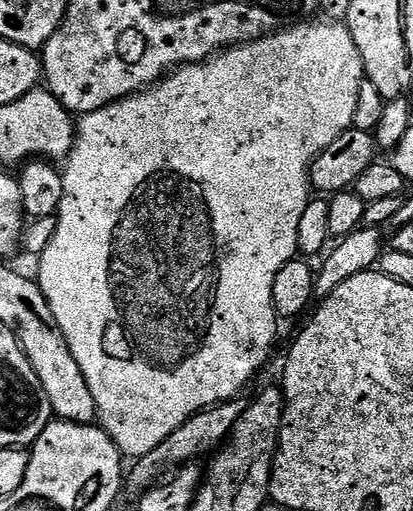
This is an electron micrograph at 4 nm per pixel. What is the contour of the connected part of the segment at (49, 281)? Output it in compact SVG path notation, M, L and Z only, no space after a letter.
M318 17L313 21L295 22L289 27L274 32L273 35L265 35L262 39L253 39L251 43L239 43L233 47L225 48L203 62L185 64L179 67L177 71L171 71L157 85L145 91L139 91L137 95L129 95L126 99L118 99L116 102L108 104L104 109L96 109L77 120L74 149L64 160L64 170L62 171L64 197L60 197L60 209L56 216L58 221L56 233L52 233L52 241L48 241L48 245L37 260L37 263L39 263L36 282L52 309L52 317L56 317L56 325L60 325L60 329L72 349L72 357L76 357L76 365L80 365L80 373L84 373L84 381L88 381L88 389L92 389L92 397L96 401L96 409L98 410L96 417L101 428L108 433L108 437L112 437L112 441L117 445L123 456L130 458L131 455L131 460L137 461L143 455L152 453L152 449L159 447L171 433L180 429L180 425L184 425L199 411L205 411L218 403L235 399L237 395L243 394L247 390L245 387L253 381L254 374L265 365L266 354L269 353L270 346L273 345L274 338L278 335L278 323L280 324L280 317L276 313L272 301L272 284L276 282L276 273L280 273L280 269L284 269L284 265L288 265L299 254L300 217L304 217L304 209L310 204L312 198L310 166L314 164L314 158L321 151L328 149L328 145L332 145L332 141L336 141L336 137L340 137L340 133L344 133L354 126L356 105L360 97L360 85L364 81L365 73L360 49L356 49L356 41L352 41L352 33L345 22L327 21L325 18Z

